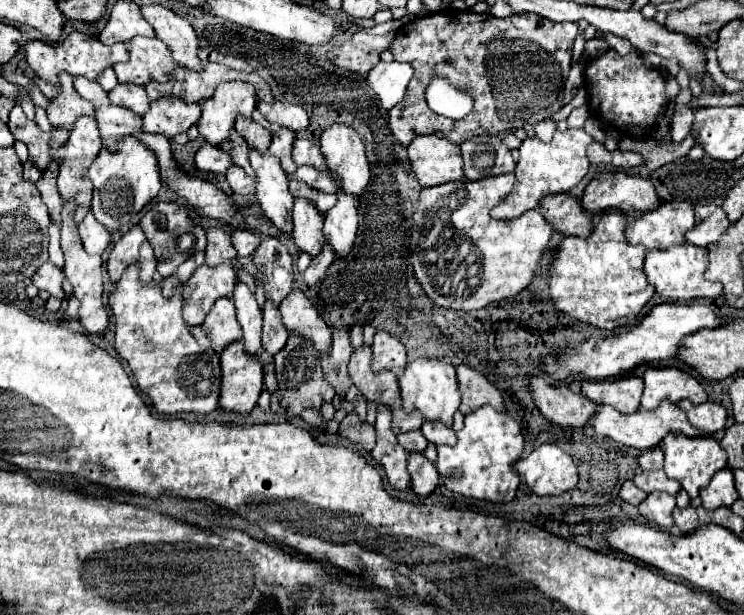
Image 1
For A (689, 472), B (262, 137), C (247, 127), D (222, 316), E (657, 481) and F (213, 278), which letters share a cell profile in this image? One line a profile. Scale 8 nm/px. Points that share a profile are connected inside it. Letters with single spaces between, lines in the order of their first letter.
A
B C
D
E
F

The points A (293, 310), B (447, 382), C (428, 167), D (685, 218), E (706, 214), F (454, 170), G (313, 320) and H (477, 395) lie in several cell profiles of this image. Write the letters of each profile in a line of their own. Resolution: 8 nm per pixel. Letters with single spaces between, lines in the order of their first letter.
A G
B
C F
D
E
H

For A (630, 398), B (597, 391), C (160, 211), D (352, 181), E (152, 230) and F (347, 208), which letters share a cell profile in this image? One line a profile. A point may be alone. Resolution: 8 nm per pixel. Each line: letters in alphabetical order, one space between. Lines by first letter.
A B
C E
D
F

